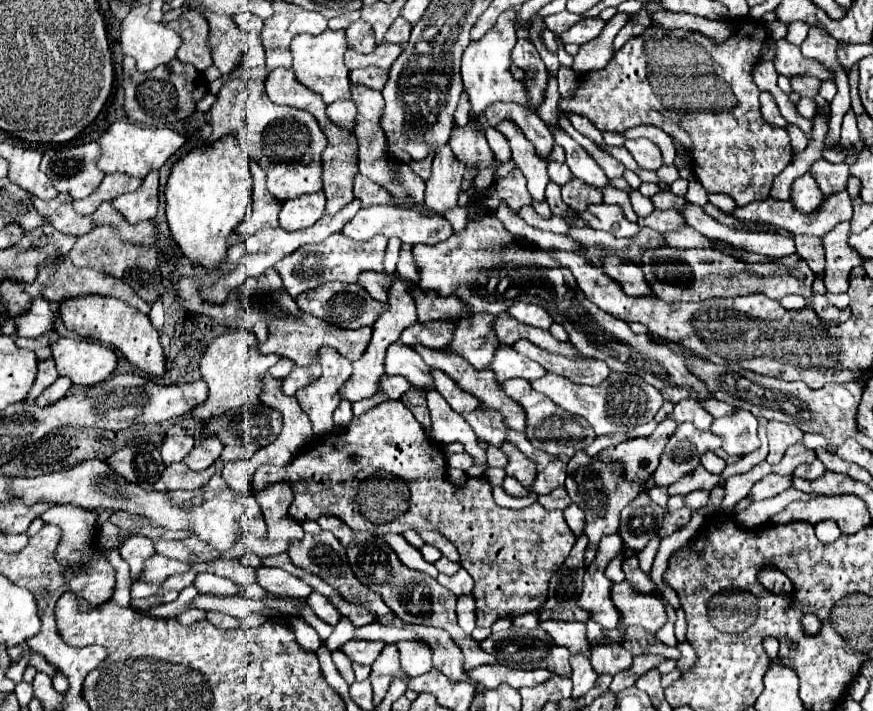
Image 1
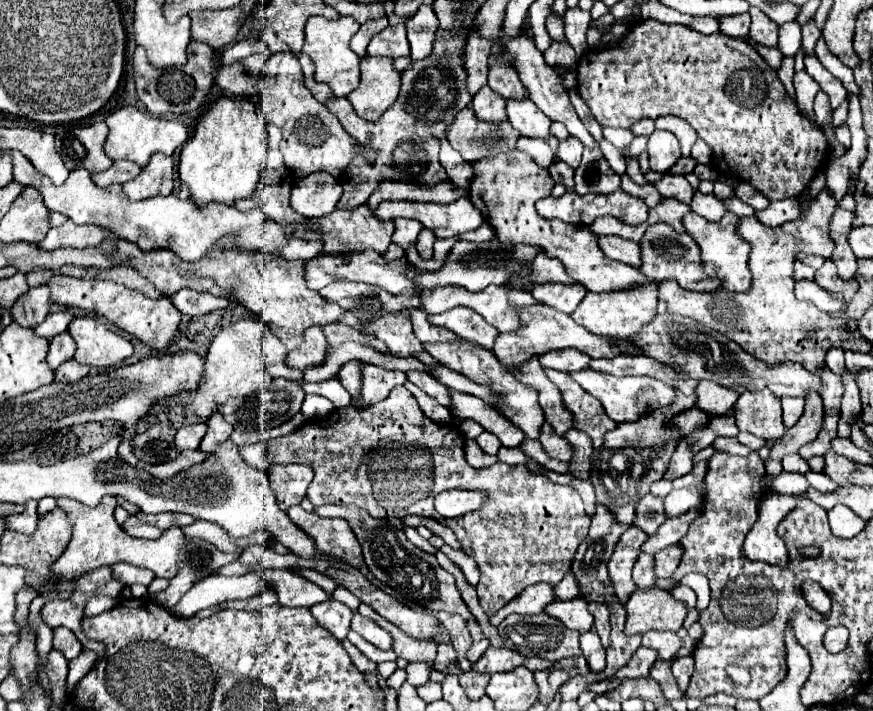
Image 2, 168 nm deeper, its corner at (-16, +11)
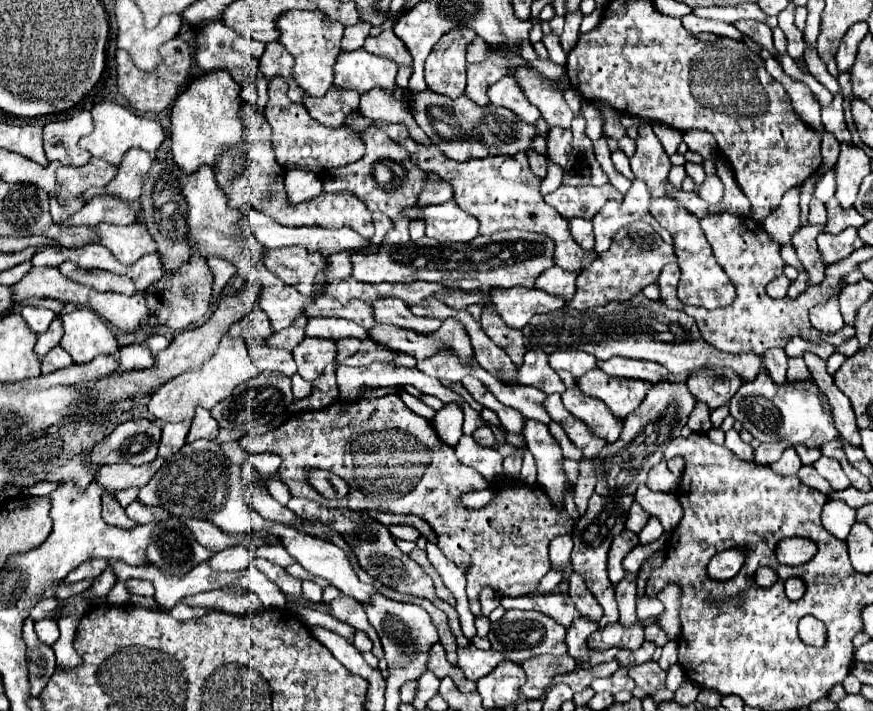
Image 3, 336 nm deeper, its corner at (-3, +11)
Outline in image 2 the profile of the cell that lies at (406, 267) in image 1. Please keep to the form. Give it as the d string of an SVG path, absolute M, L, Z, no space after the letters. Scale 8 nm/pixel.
M396 218L394 220L394 234L392 234L392 242L402 246L402 248L408 248L412 242L416 242L416 236L420 234L422 230L422 224L416 222L416 220L402 220L402 218Z

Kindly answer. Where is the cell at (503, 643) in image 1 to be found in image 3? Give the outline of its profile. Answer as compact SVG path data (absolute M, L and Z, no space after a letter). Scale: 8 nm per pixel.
M507 610L501 620L491 624L487 638L489 638L493 650L503 652L509 660L521 664L523 660L541 656L541 654L553 654L553 656L565 654L567 646L563 644L563 636L565 636L565 628L561 624L555 624L555 620L551 620L549 616L543 616L541 612Z

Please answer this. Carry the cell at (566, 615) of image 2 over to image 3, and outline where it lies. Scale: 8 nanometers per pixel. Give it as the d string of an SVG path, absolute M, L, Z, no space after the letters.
M553 592L553 594L527 594L519 598L501 598L501 606L517 608L517 610L537 610L547 616L551 616L557 624L563 624L565 628L571 626L573 618L577 616L575 606L571 604L569 594Z

